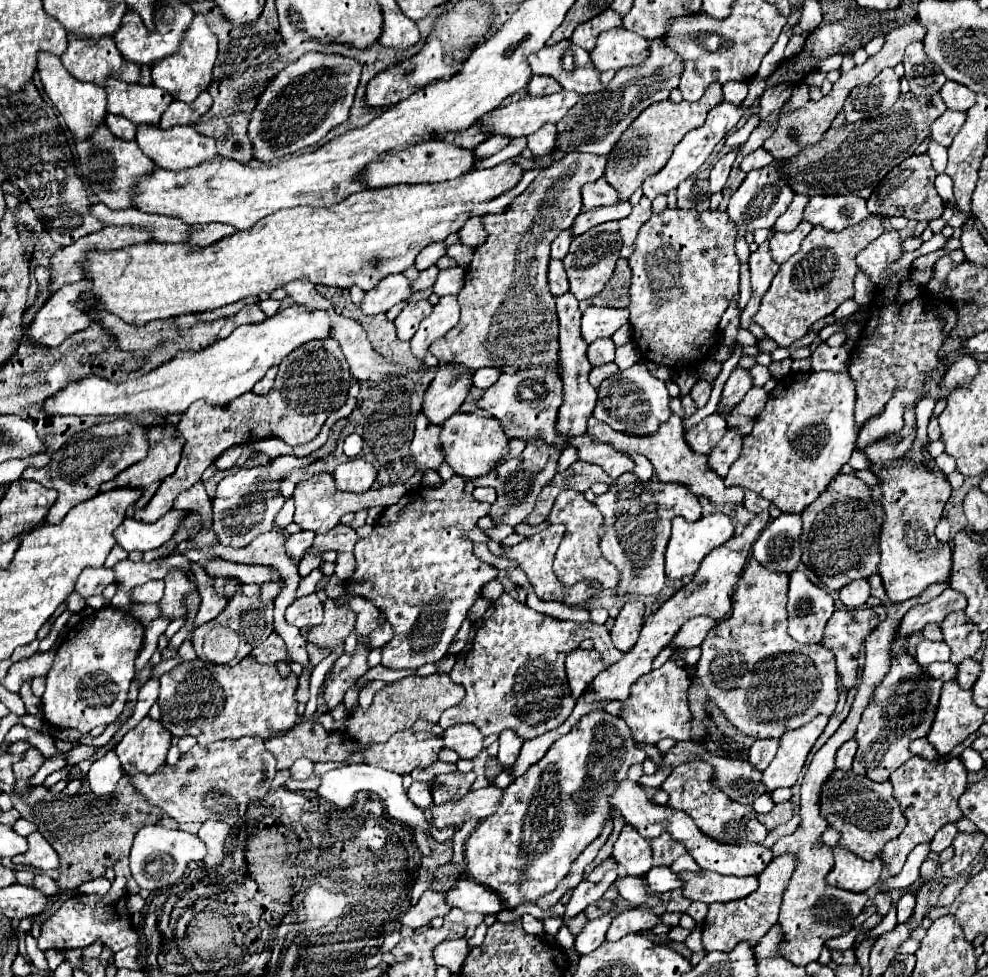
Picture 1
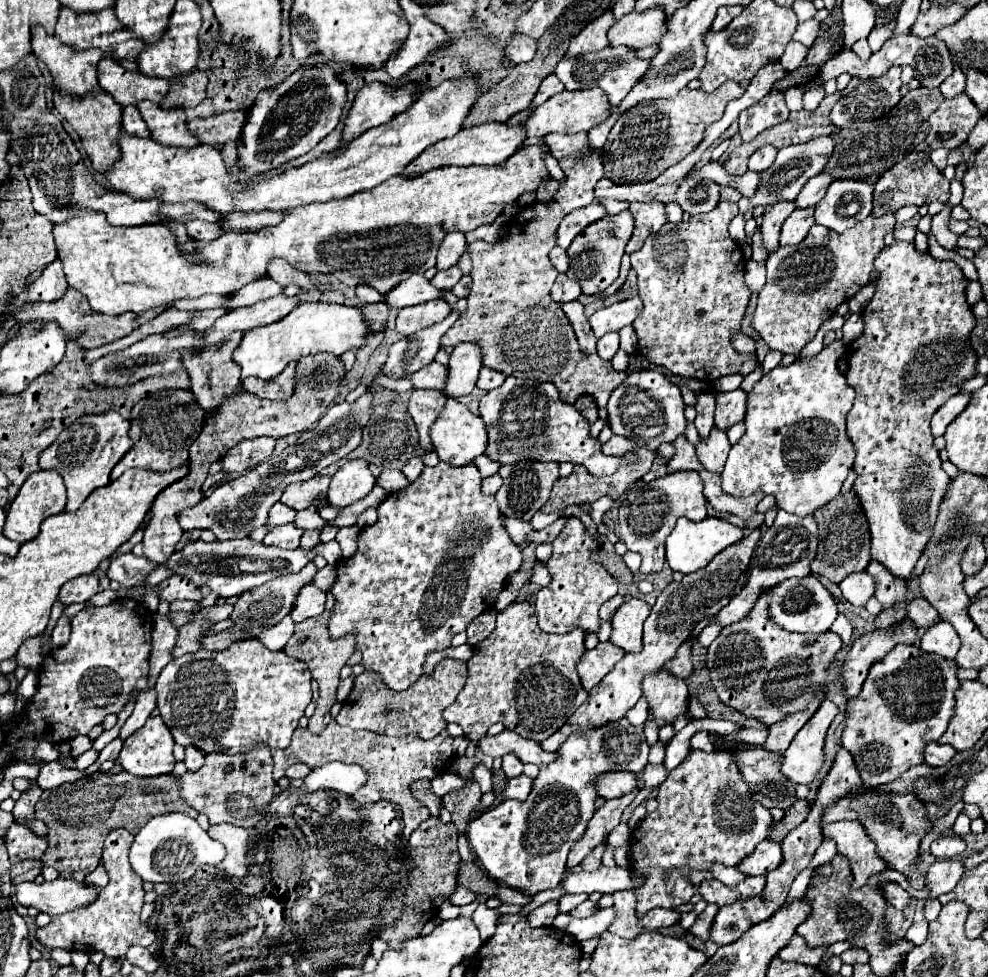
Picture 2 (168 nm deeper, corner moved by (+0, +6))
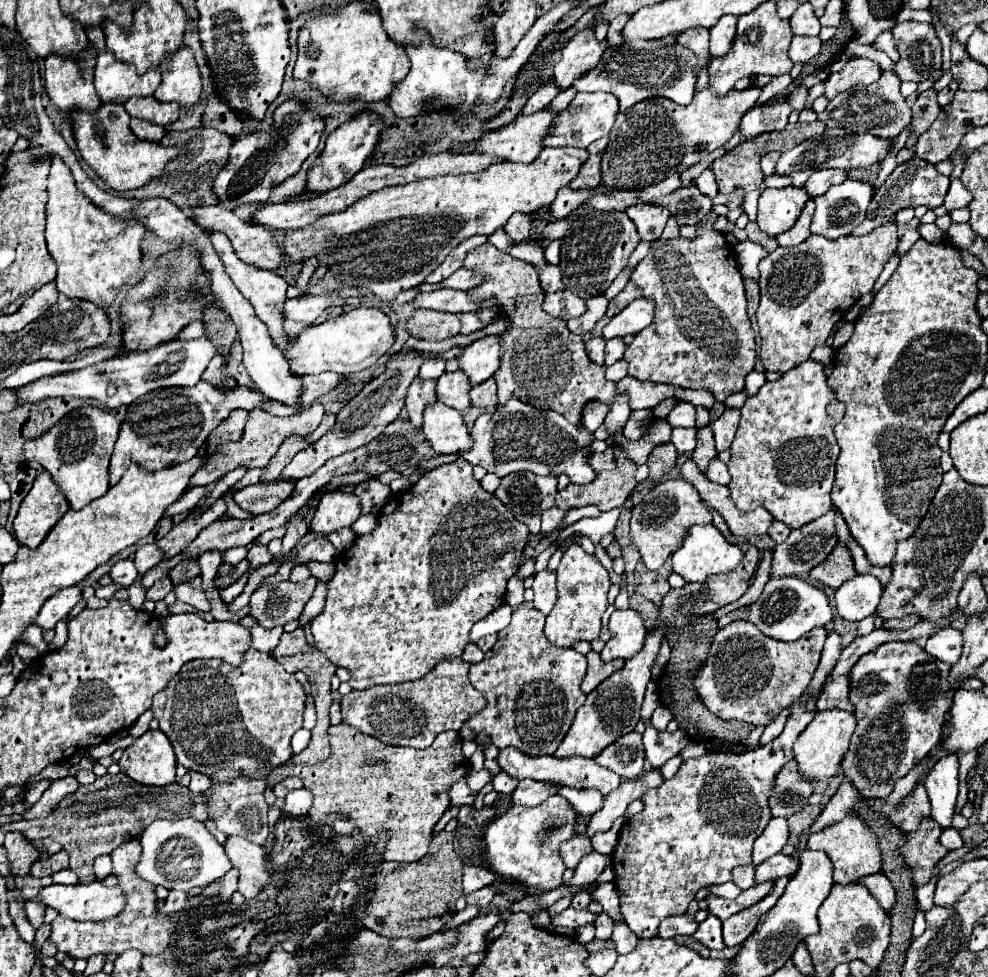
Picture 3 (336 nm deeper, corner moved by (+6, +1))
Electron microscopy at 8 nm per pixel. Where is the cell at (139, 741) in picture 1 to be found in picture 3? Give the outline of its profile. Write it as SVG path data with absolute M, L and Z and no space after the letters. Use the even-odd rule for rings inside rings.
M159 729L141 735L119 759L121 771L141 785L163 787L175 783L177 759L167 735Z

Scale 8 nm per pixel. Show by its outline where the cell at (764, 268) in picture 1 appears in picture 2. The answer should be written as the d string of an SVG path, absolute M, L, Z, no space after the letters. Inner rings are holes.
M781 202L773 206L769 212L763 214L763 224L759 228L761 238L763 238L763 248L773 254L779 248L779 230L781 224L789 218L789 214L795 210L795 202Z

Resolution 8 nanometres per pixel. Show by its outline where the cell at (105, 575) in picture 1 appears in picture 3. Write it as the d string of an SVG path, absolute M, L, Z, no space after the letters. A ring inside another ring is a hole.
M77 585L71 589L61 589L43 603L35 619L35 625L39 625L41 629L53 629L55 623L63 619L79 601L81 601L81 589Z

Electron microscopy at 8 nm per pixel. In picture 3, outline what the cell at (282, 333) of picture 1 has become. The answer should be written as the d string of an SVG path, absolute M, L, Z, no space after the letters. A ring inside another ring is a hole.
M359 307L335 319L327 319L321 325L307 327L295 343L285 351L285 357L291 361L291 371L295 375L305 373L323 373L335 371L341 375L359 373L371 365L375 365L383 355L389 353L395 343L395 327L387 313L375 307Z

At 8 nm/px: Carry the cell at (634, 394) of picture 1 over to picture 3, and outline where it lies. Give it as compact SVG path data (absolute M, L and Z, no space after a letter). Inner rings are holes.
M673 429L671 443L677 447L679 455L691 455L697 445L697 429Z

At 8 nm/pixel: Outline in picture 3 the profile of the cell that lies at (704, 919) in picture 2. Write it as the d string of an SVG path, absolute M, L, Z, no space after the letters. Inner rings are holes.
M709 915L709 917L699 925L699 929L695 931L693 937L699 939L699 941L701 941L705 947L709 947L709 949L721 951L721 949L725 947L723 937L721 937L721 921L719 921L717 917L713 917L713 915Z

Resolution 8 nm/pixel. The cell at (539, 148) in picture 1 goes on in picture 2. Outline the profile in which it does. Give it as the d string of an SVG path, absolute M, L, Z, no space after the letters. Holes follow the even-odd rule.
M577 132L577 134L547 134L543 138L545 144L549 144L551 154L561 160L567 154L581 154L583 150L589 150L591 146L587 144L587 132Z

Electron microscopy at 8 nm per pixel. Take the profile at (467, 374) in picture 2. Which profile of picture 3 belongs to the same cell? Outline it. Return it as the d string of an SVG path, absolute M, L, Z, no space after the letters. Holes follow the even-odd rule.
M485 335L467 345L459 357L459 363L467 373L471 385L479 385L491 379L501 363L501 345L497 335Z

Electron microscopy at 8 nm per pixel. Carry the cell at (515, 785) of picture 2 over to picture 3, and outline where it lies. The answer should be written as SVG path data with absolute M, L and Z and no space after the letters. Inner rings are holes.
M523 779L511 797L513 797L513 803L515 803L515 805L533 807L533 805L543 803L547 797L555 795L555 793L559 791L559 787L561 787L561 785L551 783L551 781Z

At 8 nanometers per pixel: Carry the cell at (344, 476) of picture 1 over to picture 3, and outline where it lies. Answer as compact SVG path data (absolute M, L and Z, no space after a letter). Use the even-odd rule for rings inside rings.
M329 491L327 495L321 497L313 521L309 525L309 531L325 537L337 529L351 527L359 515L361 515L361 503L357 495Z

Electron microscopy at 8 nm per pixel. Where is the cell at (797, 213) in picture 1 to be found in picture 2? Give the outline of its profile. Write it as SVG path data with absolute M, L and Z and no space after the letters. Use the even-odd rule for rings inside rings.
M817 174L813 176L799 192L795 204L797 208L807 208L807 206L815 206L823 196L825 196L825 190L827 186L833 182L833 178L829 178L827 174Z

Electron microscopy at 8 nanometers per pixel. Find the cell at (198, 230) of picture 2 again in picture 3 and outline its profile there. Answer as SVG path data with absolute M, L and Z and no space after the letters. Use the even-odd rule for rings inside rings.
M213 231L209 237L211 237L211 243L213 243L215 251L217 251L219 257L223 259L223 265L225 265L225 269L227 269L227 275L231 277L231 281L235 281L235 287L243 293L243 297L247 297L247 299L251 301L251 305L253 305L255 311L257 311L257 317L267 325L269 335L271 335L275 347L279 347L281 351L285 351L285 349L289 347L291 339L293 339L293 337L289 337L289 335L285 333L285 315L283 315L283 305L285 305L285 301L287 301L287 287L289 287L289 283L287 283L283 277L279 277L279 275L275 275L275 273L271 273L271 271L263 271L263 269L257 269L257 267L253 267L253 265L243 263L243 261L235 255L235 251L233 251L233 247L231 247L231 241L229 241L227 237L223 237L223 233Z

